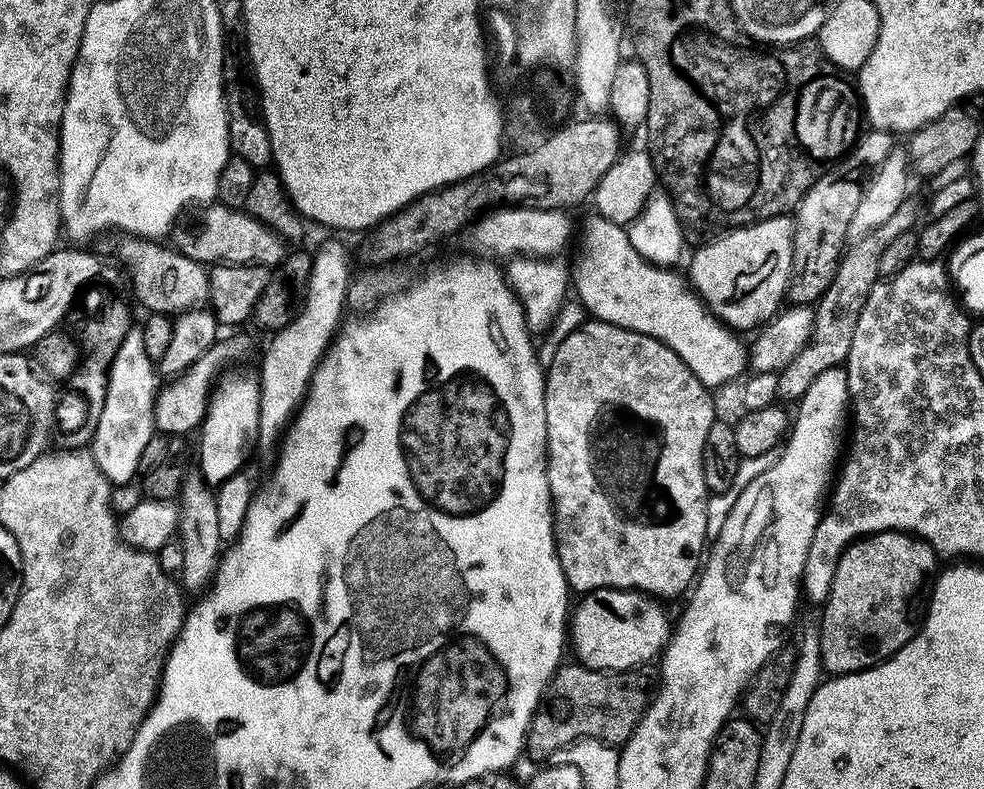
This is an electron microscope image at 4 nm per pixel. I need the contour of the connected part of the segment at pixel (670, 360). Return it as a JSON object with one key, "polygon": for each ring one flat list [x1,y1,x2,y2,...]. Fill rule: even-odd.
{"polygon":[[585,319,584,324,571,332,551,355,552,362,549,365,547,363,544,378,548,485,552,495,552,531,556,538,556,557,569,589,573,593,583,594,593,592,595,588,627,588,653,598,683,597,697,579,706,552,704,542,709,539,706,520,710,493,702,478,702,446,706,446,706,434,710,434,710,426,718,419,716,404,712,401,713,393,705,384,698,382,690,366,686,366,686,362,682,362,682,358,678,358,670,346,653,336,638,334,605,320]]}

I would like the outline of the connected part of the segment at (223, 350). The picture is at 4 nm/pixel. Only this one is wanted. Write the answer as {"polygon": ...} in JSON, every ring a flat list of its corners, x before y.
{"polygon":[[232,336,229,340,220,338,212,348,206,350,189,368,175,378,167,381,156,394,156,426,161,433,172,438,187,437,187,432,195,433,204,421,207,414,209,397,213,393,218,381,221,379,223,370,227,364,235,362,239,356,248,352,252,340,248,336]]}

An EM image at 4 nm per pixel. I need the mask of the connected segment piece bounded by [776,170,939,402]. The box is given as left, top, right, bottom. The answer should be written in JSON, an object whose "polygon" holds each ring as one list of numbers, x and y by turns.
{"polygon":[[936,170,921,171,910,190,906,190,906,198,902,198,894,214,890,214,882,222,882,226,859,237,855,241,856,245,853,243,841,256,840,265,836,267,830,286,814,305,816,317,808,345,794,358,794,362,790,362,782,371,776,373,777,394,781,401,799,402,820,374,831,368,841,367,847,361,850,342,854,342,854,326,858,326,858,314,862,314,862,306,866,306,870,290,876,281,881,279,882,250,886,250,886,246,890,246,890,242,894,242,898,234,913,231,917,226,923,226,932,219,930,209,938,195,938,175,939,171]]}

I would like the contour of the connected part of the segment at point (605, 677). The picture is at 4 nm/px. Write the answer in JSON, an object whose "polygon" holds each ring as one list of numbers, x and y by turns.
{"polygon":[[579,662,565,663,557,668,552,675,550,685,550,700,552,696,552,716,545,710,537,711,532,718,532,727,528,729,526,741,527,755,532,755,536,760,544,760,547,756,555,754,559,748,567,744,575,745,585,740,600,740,604,744,622,746,632,736,632,731,638,726,638,722,644,717,646,707,646,695,644,688,636,680,631,680,631,675,623,672,600,672,596,668,585,668]]}

